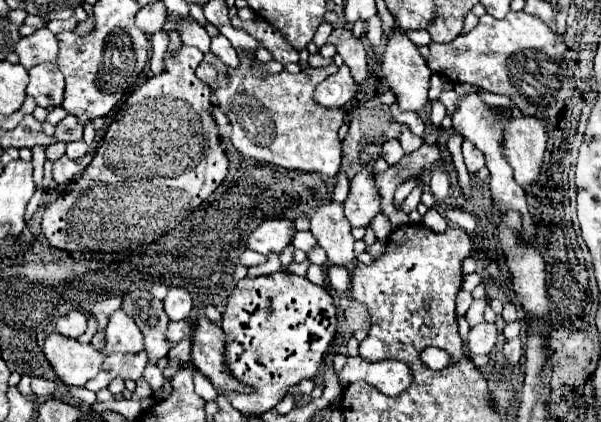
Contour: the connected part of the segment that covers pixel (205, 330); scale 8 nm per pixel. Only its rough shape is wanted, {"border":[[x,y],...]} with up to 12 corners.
{"border":[[200,316],[192,364],[220,390],[252,394],[224,364],[224,332]]}

